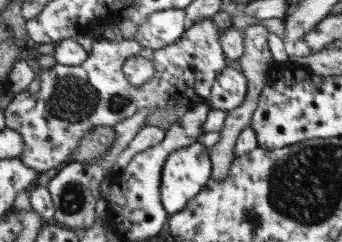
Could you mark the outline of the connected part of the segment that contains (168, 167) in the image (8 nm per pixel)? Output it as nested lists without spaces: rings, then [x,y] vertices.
[[[197,142],[169,155],[164,166],[162,200],[172,216],[187,208],[212,178],[213,161],[210,147]]]

